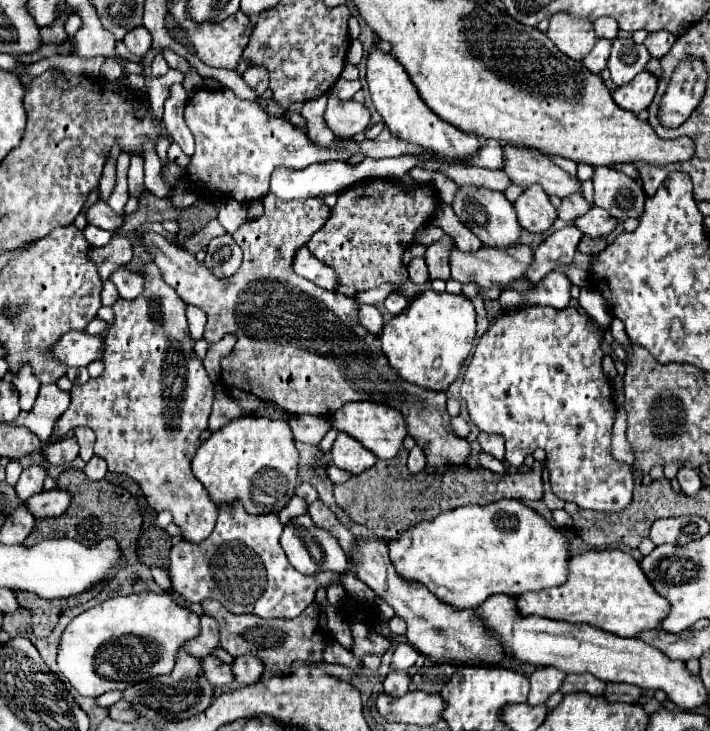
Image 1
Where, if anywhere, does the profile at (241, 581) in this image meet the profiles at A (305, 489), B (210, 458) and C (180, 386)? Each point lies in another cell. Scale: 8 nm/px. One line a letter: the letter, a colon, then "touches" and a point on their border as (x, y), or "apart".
A: apart
B: touches (246, 511)
C: touches (208, 535)

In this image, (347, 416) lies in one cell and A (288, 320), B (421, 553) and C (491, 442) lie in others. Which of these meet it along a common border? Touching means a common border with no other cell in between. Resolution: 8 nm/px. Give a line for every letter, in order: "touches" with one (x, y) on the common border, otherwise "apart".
A: touches (377, 402)
B: apart
C: apart

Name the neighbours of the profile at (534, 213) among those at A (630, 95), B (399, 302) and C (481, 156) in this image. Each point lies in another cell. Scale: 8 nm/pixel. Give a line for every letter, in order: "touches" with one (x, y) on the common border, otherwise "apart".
A: apart
B: apart
C: apart

